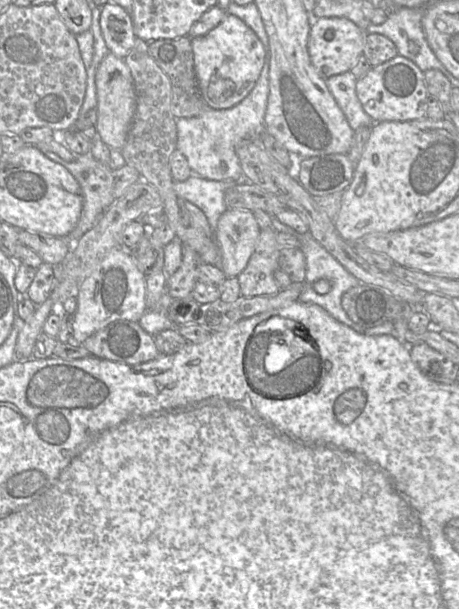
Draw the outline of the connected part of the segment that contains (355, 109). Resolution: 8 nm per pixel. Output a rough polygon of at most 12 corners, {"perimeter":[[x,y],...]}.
{"perimeter":[[350,71],[325,79],[353,130],[375,123]]}

